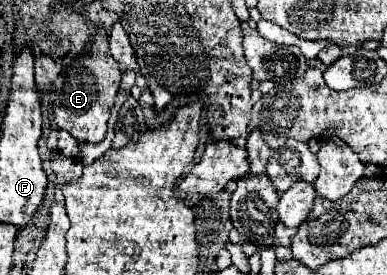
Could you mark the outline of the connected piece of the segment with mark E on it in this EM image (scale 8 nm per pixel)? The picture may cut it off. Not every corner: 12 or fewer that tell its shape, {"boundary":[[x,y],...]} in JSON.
{"boundary":[[105,30],[53,82],[53,120],[105,138],[121,72]]}

